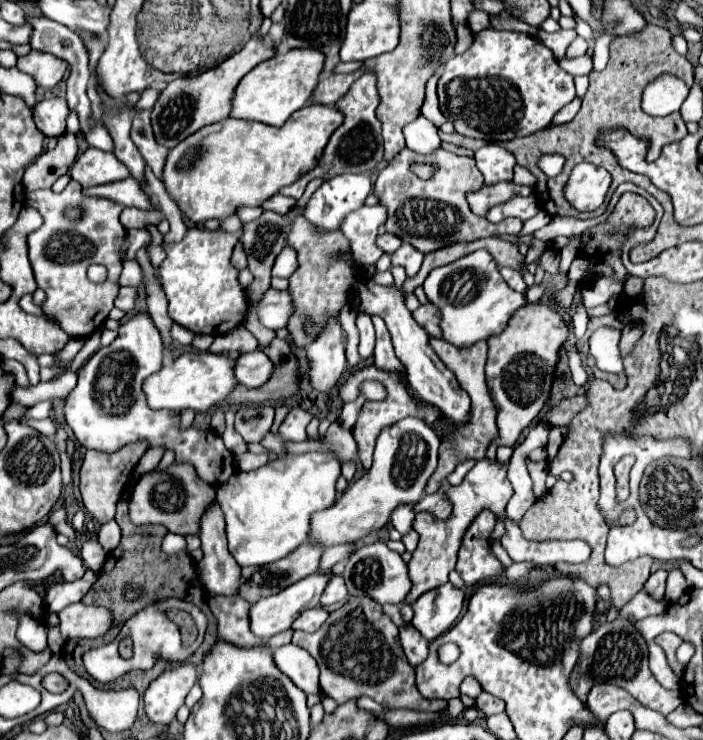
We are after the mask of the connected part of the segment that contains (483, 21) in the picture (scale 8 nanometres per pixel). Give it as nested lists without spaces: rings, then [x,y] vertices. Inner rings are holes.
[[[472,12],[470,16],[468,16],[468,26],[470,26],[470,32],[472,34],[478,34],[480,30],[484,30],[484,28],[488,28],[490,26],[490,16],[486,14],[486,12]]]

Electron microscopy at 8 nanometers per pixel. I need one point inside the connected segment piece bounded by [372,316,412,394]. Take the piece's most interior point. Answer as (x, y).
(384, 358)

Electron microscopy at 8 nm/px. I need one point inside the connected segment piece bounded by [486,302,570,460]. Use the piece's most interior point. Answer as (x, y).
(521, 369)

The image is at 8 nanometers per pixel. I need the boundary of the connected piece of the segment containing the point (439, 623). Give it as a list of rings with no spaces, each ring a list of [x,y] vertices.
[[[446,582],[436,590],[428,590],[412,604],[412,624],[426,640],[432,642],[456,622],[462,612],[462,604],[464,592]]]

